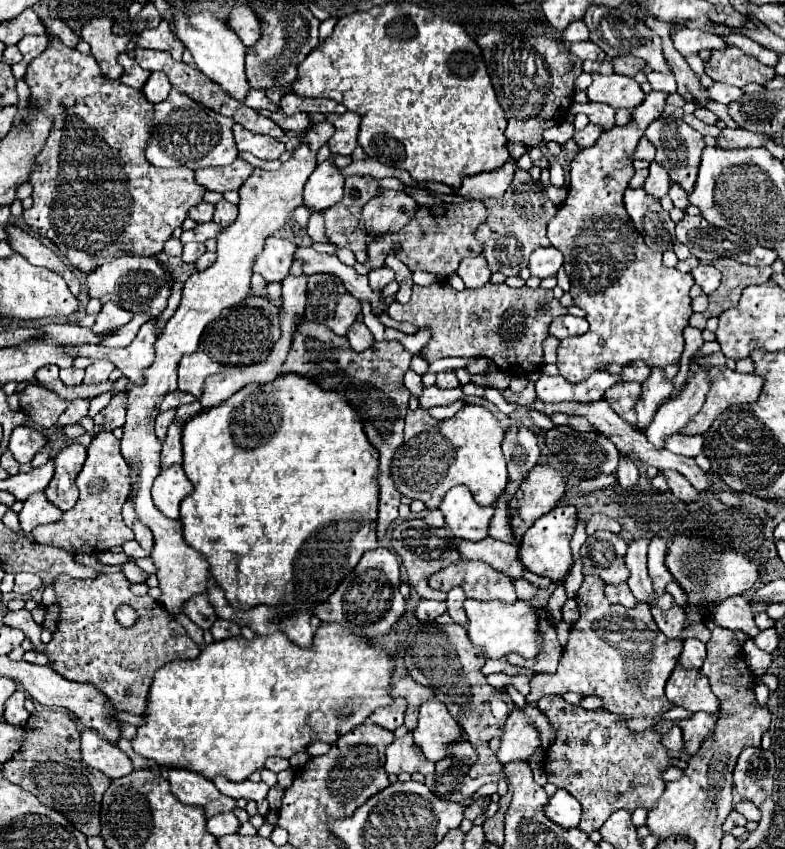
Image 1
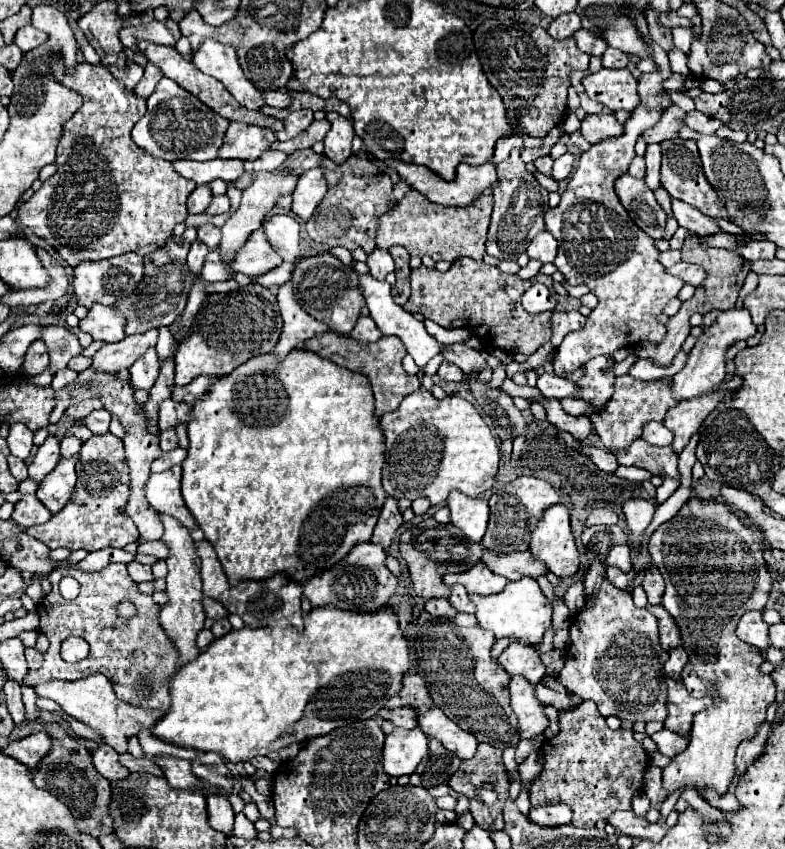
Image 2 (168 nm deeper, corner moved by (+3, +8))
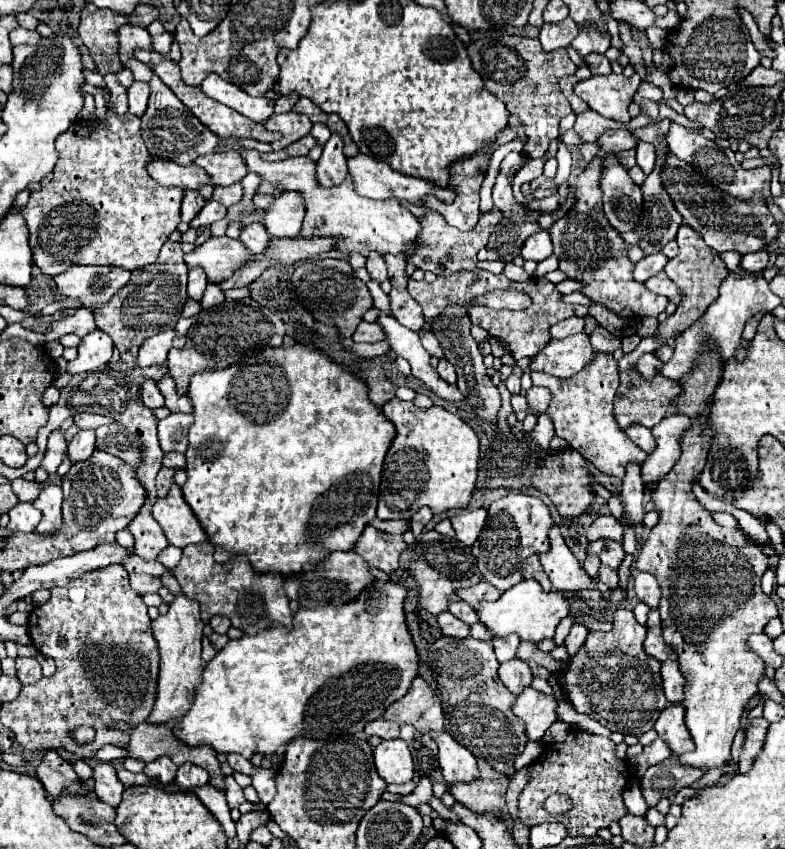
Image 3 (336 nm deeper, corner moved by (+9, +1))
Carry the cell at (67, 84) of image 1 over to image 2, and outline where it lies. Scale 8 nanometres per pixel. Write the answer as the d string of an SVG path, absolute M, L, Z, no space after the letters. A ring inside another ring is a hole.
M52 58L52 72L58 82L76 90L84 98L84 104L64 124L64 132L54 162L58 166L58 172L52 178L48 178L28 202L20 204L20 224L32 230L38 238L46 240L72 268L84 260L104 260L126 252L146 256L162 248L166 238L172 236L174 226L186 220L186 198L192 194L196 184L176 174L172 162L156 160L132 142L130 132L132 126L144 116L146 100L126 90L124 84L116 80L106 66L92 66L88 62L76 64L76 72L68 76L64 72L62 58Z

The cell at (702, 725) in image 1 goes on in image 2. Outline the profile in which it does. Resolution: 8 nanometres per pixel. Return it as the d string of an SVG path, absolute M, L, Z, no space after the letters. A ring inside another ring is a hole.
M660 730L656 734L652 734L652 740L656 742L658 746L658 752L668 756L668 758L674 758L678 756L686 746L688 746L688 738L682 738L682 736L676 736L674 732L670 730Z

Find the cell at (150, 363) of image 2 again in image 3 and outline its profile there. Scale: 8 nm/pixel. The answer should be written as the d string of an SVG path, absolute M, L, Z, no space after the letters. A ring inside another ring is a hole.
M150 379L142 381L142 387L140 387L140 399L142 399L144 405L150 407L150 409L154 409L154 407L162 407L162 405L164 405L164 397L162 397L162 393L156 389L156 383L150 381Z

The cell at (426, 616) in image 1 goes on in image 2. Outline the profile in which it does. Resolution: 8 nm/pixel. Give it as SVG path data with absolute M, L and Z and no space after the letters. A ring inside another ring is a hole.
M434 598L426 602L426 612L430 612L436 618L454 618L458 612L456 608L450 606L450 602L446 598Z

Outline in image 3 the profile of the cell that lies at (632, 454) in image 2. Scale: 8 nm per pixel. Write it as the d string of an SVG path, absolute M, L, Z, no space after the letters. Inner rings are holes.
M598 353L594 365L586 365L586 369L582 369L582 373L576 373L574 377L558 379L548 373L532 373L532 383L544 385L552 391L552 403L548 407L548 415L552 417L556 435L566 439L572 445L572 449L576 449L586 461L596 465L602 473L622 481L626 475L626 467L630 463L642 465L648 453L638 449L638 445L634 445L624 435L624 431L616 427L612 413L612 401L620 383L616 365L618 363L612 355Z

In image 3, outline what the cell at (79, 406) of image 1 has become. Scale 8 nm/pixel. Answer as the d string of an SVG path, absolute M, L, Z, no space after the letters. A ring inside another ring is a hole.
M74 413L72 417L78 429L98 429L100 425L106 425L112 421L112 417L98 415L98 413Z

